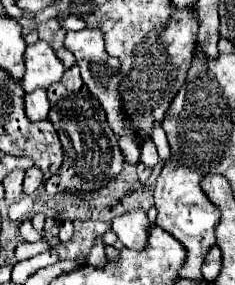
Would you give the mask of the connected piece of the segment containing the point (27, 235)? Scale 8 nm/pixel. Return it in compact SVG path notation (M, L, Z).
M30 219L22 221L22 225L20 225L20 235L22 235L26 241L30 241L30 243L34 243L34 241L40 241L40 239L42 239L42 233L40 233L40 231L36 231L36 229L32 227Z

